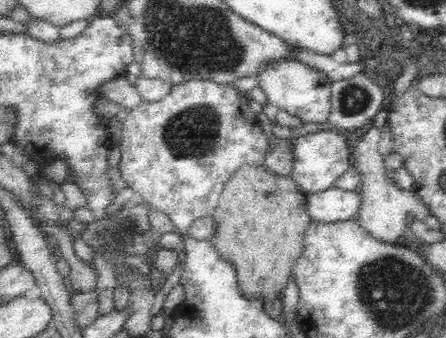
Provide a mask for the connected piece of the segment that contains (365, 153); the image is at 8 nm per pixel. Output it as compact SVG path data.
M368 125L365 134L358 139L358 143L352 148L352 165L362 171L362 182L359 185L360 193L362 193L362 204L360 204L360 210L356 214L356 220L376 241L398 246L400 236L405 234L408 210L414 204L418 204L420 195L415 189L402 190L387 179L383 155L379 153L377 148L379 140L380 127Z

